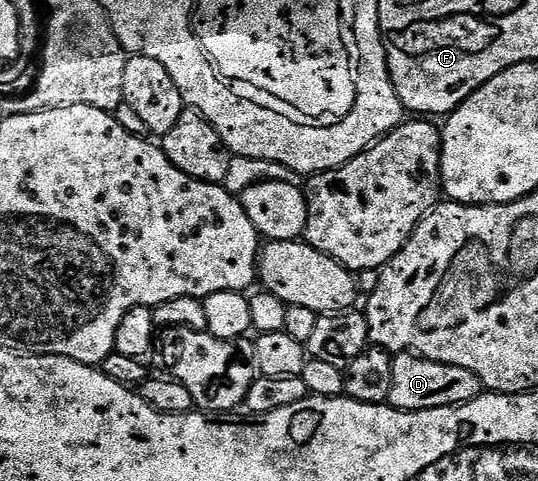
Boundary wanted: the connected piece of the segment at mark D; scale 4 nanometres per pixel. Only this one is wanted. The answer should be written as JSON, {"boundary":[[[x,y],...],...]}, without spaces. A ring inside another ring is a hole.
{"boundary":[[[399,352],[393,356],[393,377],[388,403],[400,412],[418,412],[432,408],[455,408],[482,395],[481,379],[463,366],[451,366],[443,362],[426,360],[411,352]]]}

